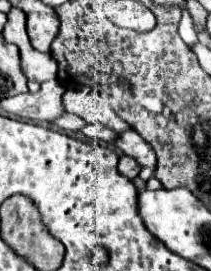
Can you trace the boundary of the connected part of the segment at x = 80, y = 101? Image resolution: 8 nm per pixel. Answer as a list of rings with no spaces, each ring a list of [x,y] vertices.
[[[78,87],[78,89],[66,89],[62,95],[62,105],[66,113],[74,113],[82,117],[86,123],[100,123],[116,133],[122,129],[128,129],[126,121],[122,121],[112,107],[90,87]]]

